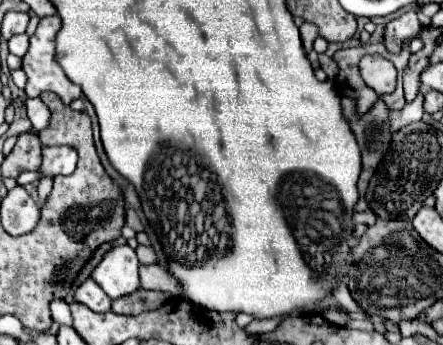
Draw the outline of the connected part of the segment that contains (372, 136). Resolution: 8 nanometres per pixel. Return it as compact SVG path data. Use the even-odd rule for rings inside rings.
M342 97L344 117L350 121L350 129L356 135L356 141L362 151L362 175L358 181L360 201L356 211L366 211L366 183L372 179L374 171L378 169L380 161L384 159L386 151L390 149L390 139L394 131L390 131L390 109L384 101L376 101L374 107L366 115L358 115L358 105L350 97Z

